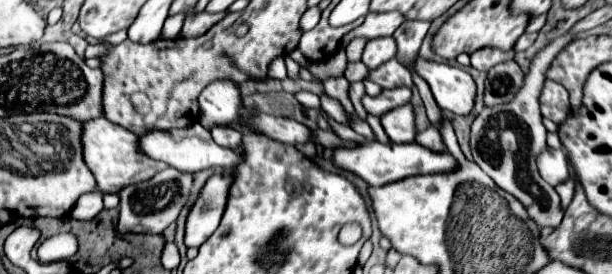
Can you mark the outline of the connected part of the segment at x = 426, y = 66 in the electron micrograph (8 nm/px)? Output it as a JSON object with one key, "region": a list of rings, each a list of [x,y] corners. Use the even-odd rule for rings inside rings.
{"region":[[[425,59],[415,61],[415,71],[429,83],[441,109],[463,117],[473,111],[477,87],[467,71],[449,63],[433,63]]]}

